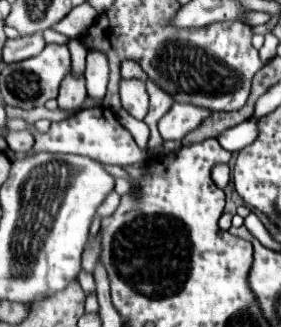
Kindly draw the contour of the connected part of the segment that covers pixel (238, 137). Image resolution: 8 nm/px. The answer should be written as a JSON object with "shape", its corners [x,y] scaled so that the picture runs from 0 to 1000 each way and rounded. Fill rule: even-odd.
{"shape":[[[883,364],[826,394],[811,394],[804,407],[783,407],[769,425],[776,437],[811,456],[811,462],[847,462],[847,456],[868,456],[875,443],[890,443],[890,431],[904,431],[911,419],[911,364]]]}

